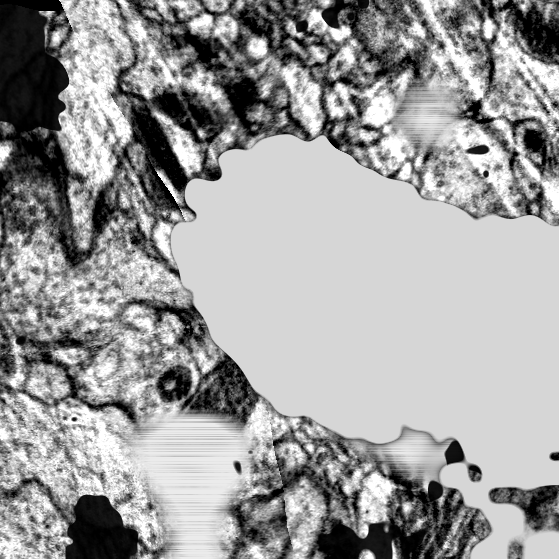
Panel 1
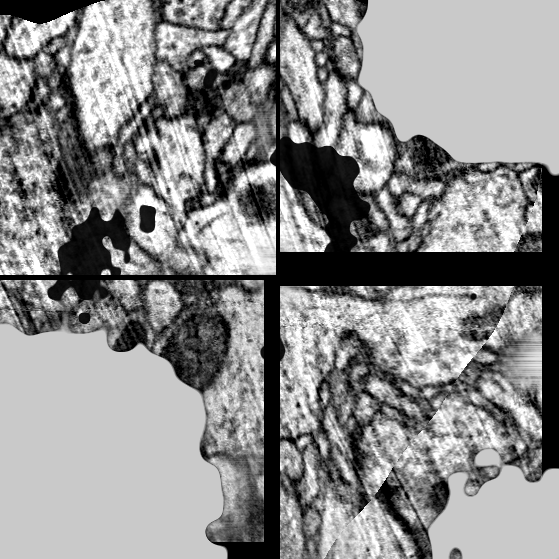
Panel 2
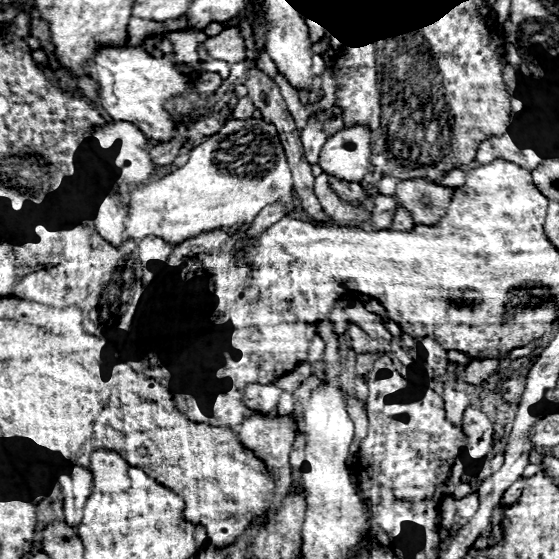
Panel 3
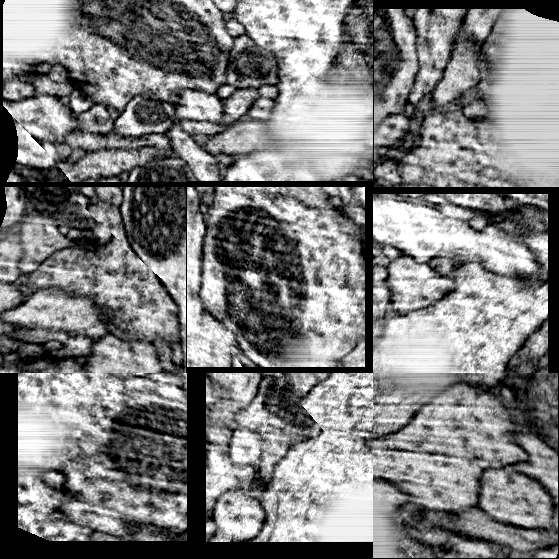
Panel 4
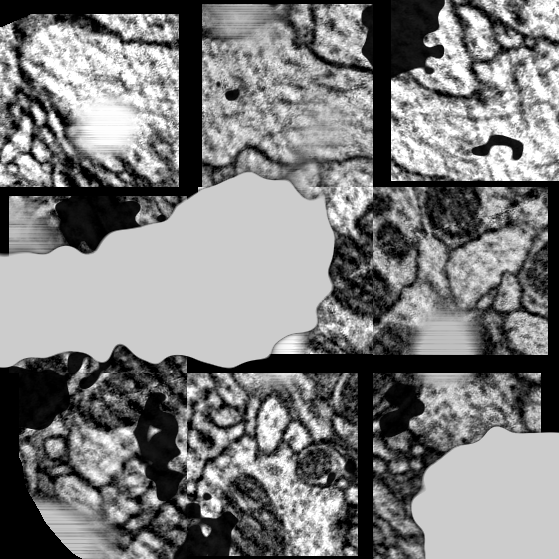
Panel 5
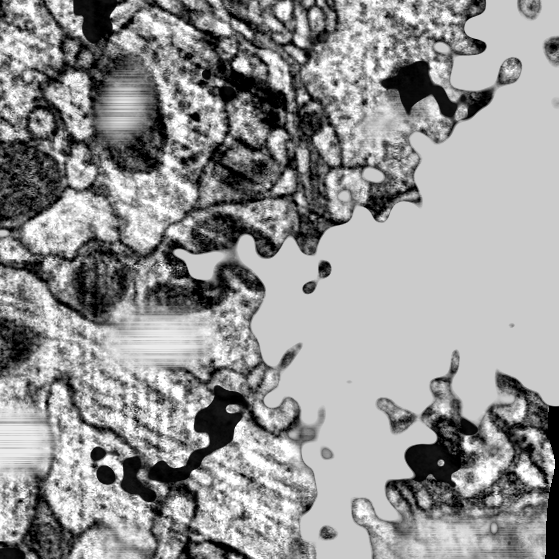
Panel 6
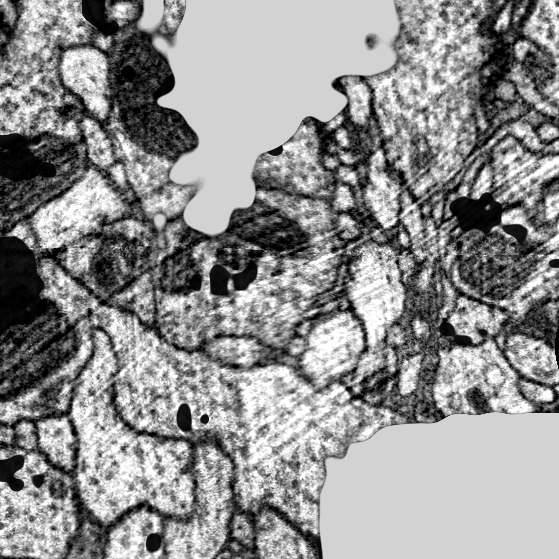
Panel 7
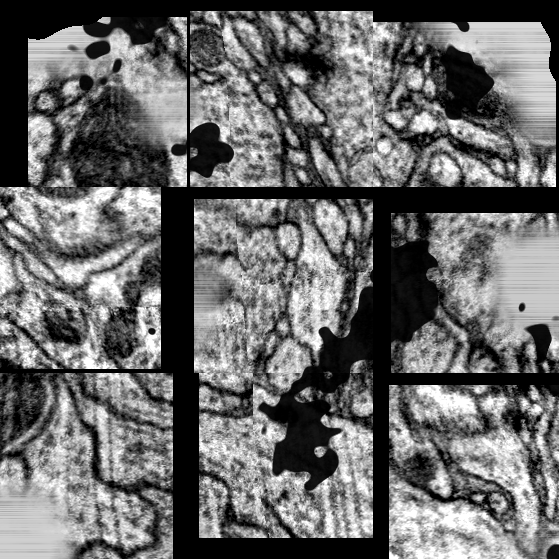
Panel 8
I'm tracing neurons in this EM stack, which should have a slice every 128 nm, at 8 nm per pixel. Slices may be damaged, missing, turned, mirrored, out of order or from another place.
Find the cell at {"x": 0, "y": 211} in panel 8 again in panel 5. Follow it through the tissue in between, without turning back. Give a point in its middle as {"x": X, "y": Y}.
{"x": 506, "y": 300}

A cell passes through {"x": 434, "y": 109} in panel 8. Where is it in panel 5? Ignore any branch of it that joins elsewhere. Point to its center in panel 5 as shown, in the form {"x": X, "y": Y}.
{"x": 85, "y": 500}

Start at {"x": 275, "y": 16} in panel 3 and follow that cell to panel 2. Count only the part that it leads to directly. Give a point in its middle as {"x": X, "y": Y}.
{"x": 294, "y": 60}

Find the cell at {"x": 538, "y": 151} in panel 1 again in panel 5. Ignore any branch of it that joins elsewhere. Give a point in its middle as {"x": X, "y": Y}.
{"x": 168, "y": 515}

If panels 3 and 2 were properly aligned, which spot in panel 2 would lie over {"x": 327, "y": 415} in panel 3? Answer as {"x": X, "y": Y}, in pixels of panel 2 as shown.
{"x": 337, "y": 478}

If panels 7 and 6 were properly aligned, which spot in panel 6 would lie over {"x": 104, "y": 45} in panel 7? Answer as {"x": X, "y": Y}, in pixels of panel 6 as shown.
{"x": 79, "y": 53}

